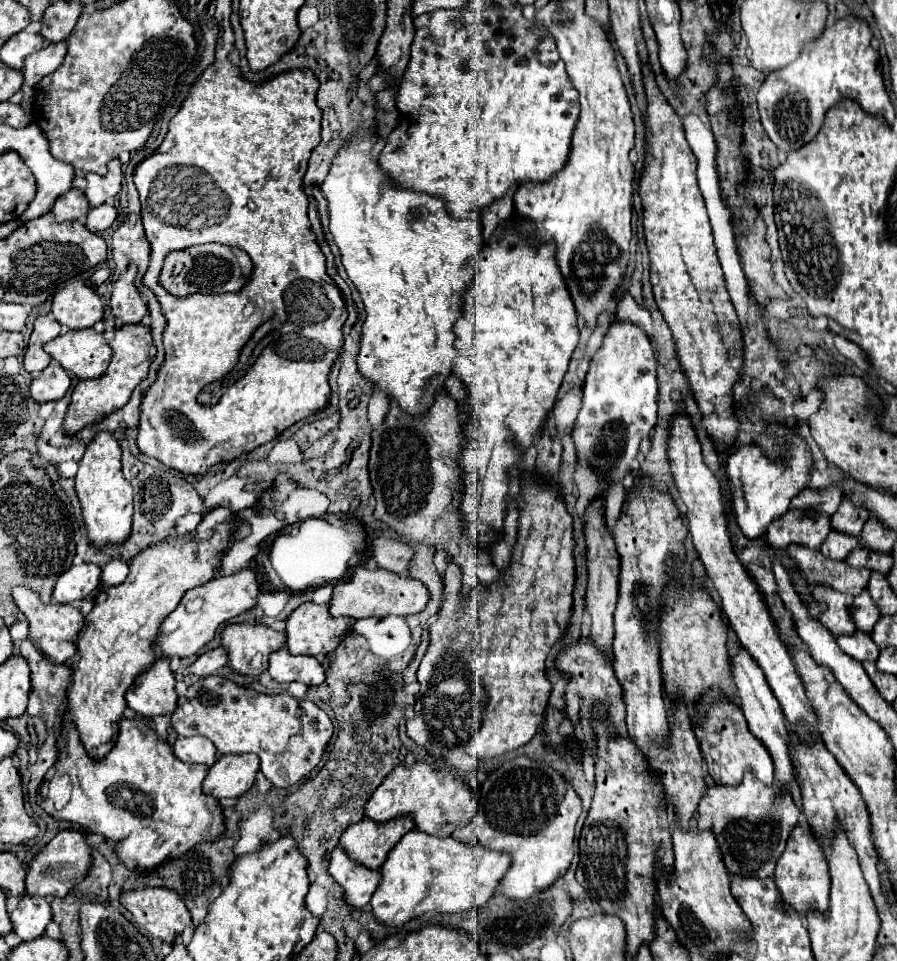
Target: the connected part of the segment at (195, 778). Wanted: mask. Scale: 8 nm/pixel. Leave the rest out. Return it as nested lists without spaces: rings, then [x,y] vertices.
[[[126,718],[120,720],[118,740],[102,762],[94,762],[88,758],[86,750],[80,744],[74,724],[66,724],[62,728],[62,734],[58,738],[58,748],[60,748],[60,756],[50,772],[60,776],[64,774],[70,776],[72,798],[62,810],[50,808],[44,802],[44,810],[52,814],[56,820],[76,822],[82,826],[84,832],[100,834],[112,844],[116,844],[118,858],[128,870],[132,872],[152,870],[158,864],[164,864],[170,856],[172,860],[178,860],[200,842],[214,842],[224,834],[226,822],[224,822],[220,802],[202,792],[202,780],[206,778],[208,768],[204,764],[186,764],[178,760],[172,754],[168,742],[158,740],[154,730],[150,730],[142,720],[126,720]]]

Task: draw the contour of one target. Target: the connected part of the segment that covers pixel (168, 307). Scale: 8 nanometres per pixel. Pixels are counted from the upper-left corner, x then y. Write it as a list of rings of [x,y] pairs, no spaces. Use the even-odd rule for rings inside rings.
[[[216,14],[220,38],[214,64],[190,86],[188,98],[170,120],[168,134],[160,148],[140,162],[134,172],[144,232],[150,242],[150,266],[142,282],[154,292],[168,320],[164,330],[164,362],[154,384],[144,392],[136,444],[142,454],[182,474],[204,474],[218,462],[230,462],[274,440],[292,424],[324,408],[330,398],[328,374],[334,360],[340,356],[344,344],[342,324],[348,316],[334,280],[326,274],[326,258],[310,230],[306,214],[308,198],[302,190],[302,176],[310,152],[320,142],[322,110],[316,106],[320,82],[308,68],[288,70],[268,82],[246,80],[240,68],[228,58],[234,46],[228,16],[230,14]],[[206,242],[236,246],[248,252],[254,264],[248,284],[234,294],[192,294],[176,298],[166,292],[158,284],[164,256],[172,250],[184,250]],[[274,316],[282,322],[280,344],[270,344],[268,350],[262,350],[246,376],[232,384],[216,406],[200,406],[196,396],[202,386],[228,374],[236,366],[240,350],[252,332]]]

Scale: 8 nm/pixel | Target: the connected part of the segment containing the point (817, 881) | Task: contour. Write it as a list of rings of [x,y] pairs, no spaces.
[[[804,824],[794,828],[784,854],[780,856],[780,860],[776,864],[774,882],[780,890],[782,902],[792,906],[798,914],[808,914],[814,910],[818,910],[822,914],[828,912],[828,888],[830,888],[828,862],[826,862],[822,848],[818,848],[818,840],[814,840],[814,836],[810,836],[810,828],[806,828]]]

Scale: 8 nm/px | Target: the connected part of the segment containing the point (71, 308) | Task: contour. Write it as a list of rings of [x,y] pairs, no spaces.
[[[70,282],[52,300],[52,316],[72,330],[92,328],[104,316],[102,298],[84,282]]]

